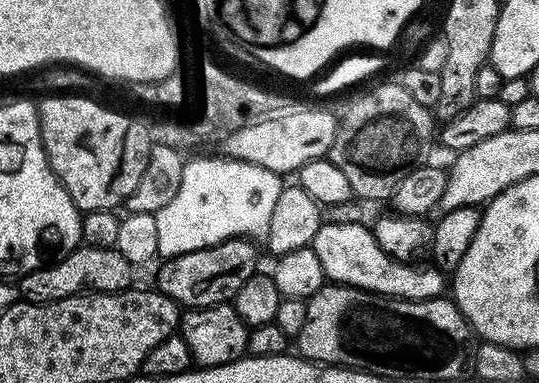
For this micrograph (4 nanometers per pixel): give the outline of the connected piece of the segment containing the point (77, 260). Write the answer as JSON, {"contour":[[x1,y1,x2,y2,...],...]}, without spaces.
{"contour":[[79,246,67,256,55,259,21,277,16,292,25,303,47,304,60,298,81,296,84,292,125,292,135,287,135,265,124,258,117,248,87,248]]}

